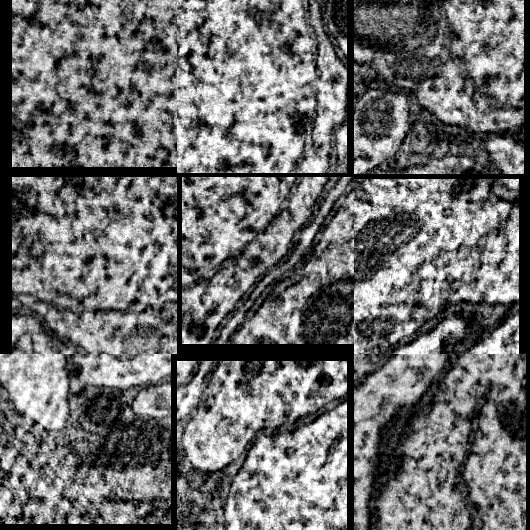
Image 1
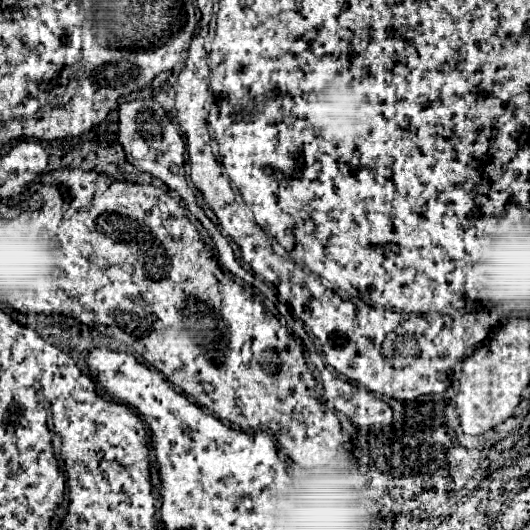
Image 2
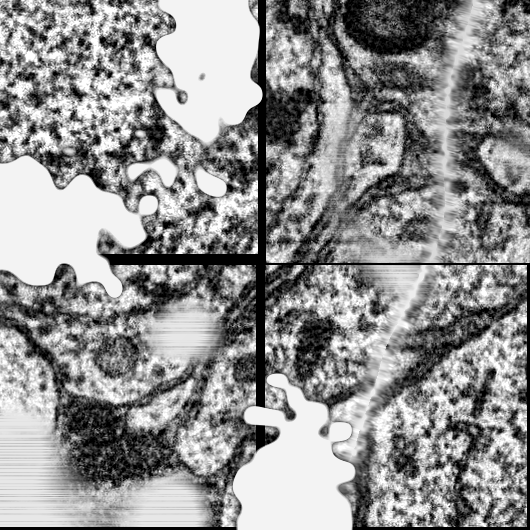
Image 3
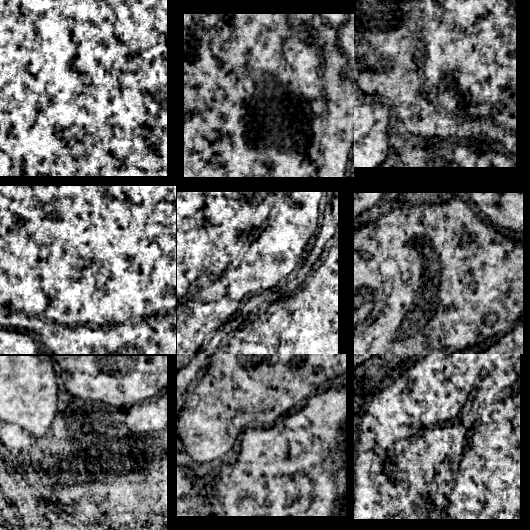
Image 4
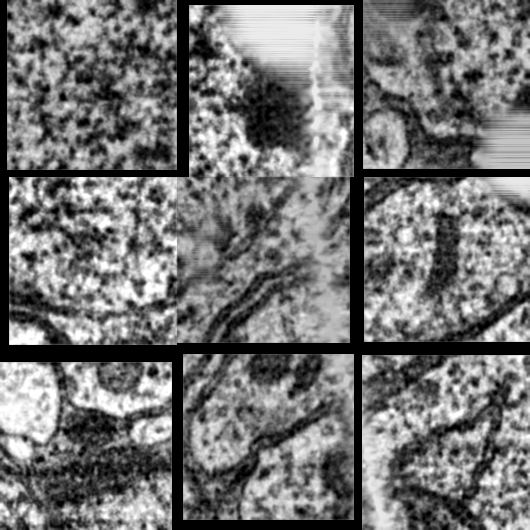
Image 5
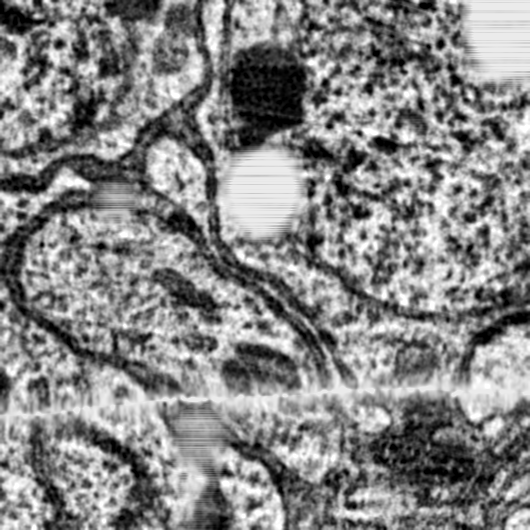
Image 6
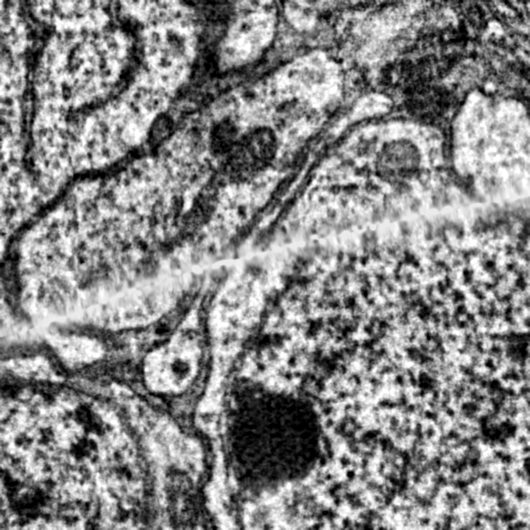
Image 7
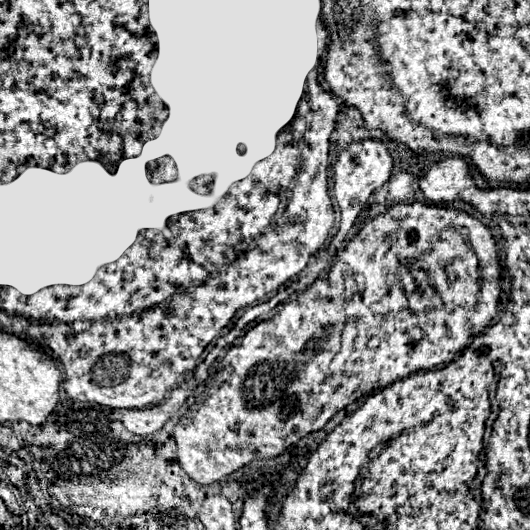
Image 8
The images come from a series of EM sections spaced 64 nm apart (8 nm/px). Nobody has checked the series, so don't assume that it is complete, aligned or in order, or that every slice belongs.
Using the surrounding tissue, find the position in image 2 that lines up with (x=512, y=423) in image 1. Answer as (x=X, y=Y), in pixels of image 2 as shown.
(x=12, y=424)

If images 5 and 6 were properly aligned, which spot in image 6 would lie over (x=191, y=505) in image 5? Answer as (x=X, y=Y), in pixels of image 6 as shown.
(x=334, y=512)

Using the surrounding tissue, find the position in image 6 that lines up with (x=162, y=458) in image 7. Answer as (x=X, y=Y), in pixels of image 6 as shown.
(x=160, y=73)

